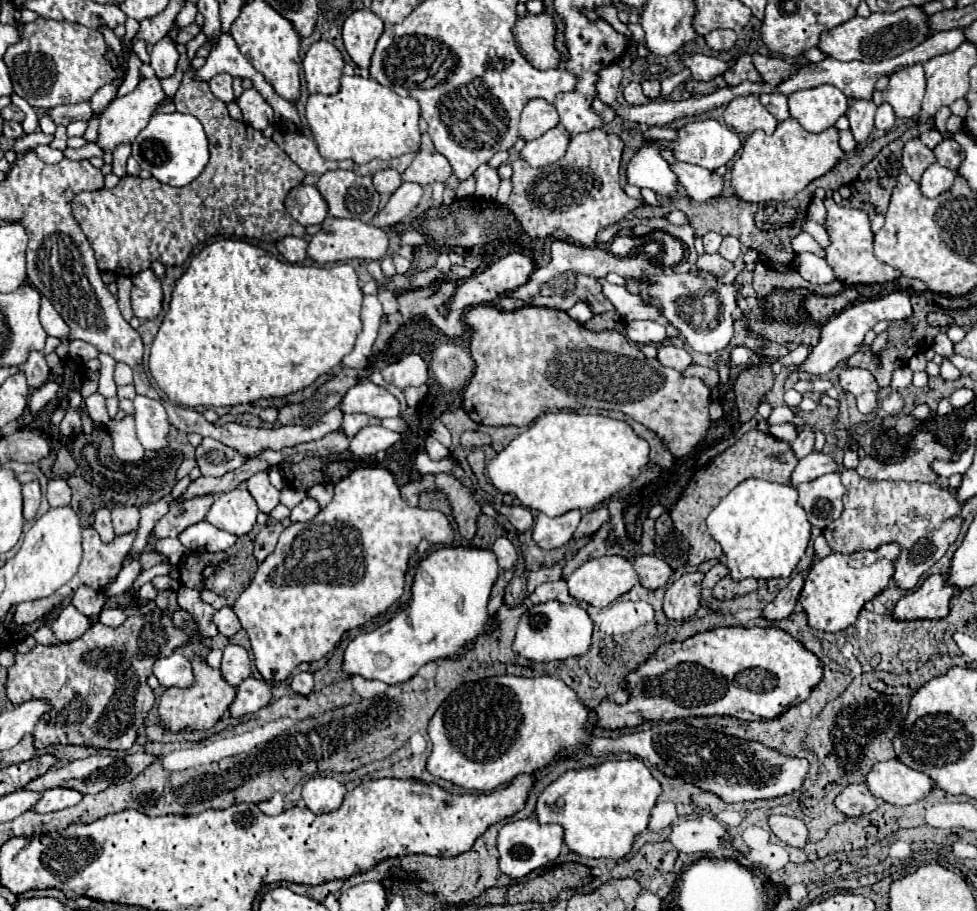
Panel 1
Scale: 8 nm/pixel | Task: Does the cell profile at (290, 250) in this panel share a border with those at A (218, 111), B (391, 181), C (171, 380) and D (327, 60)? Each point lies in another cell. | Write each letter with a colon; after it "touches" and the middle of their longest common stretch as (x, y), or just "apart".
A: touches (289, 235)
B: apart
C: touches (293, 262)
D: apart

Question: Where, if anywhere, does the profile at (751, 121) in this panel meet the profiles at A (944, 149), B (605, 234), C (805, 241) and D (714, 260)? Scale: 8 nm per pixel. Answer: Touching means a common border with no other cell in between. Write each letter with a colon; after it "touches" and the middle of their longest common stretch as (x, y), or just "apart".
A: apart
B: apart
C: apart
D: apart

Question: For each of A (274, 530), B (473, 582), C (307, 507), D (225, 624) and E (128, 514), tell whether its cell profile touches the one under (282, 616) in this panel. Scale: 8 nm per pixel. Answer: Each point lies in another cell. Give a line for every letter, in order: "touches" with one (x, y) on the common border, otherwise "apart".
A: touches (275, 547)
B: touches (442, 544)
C: touches (308, 519)
D: touches (236, 616)
E: apart

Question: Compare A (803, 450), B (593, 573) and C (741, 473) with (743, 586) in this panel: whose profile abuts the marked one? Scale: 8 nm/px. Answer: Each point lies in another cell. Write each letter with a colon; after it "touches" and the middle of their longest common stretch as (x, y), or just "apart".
A: apart
B: apart
C: apart

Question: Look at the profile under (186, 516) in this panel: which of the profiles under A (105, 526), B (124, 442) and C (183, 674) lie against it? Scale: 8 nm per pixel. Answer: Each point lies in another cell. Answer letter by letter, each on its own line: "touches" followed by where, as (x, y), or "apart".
A: apart
B: apart
C: apart

